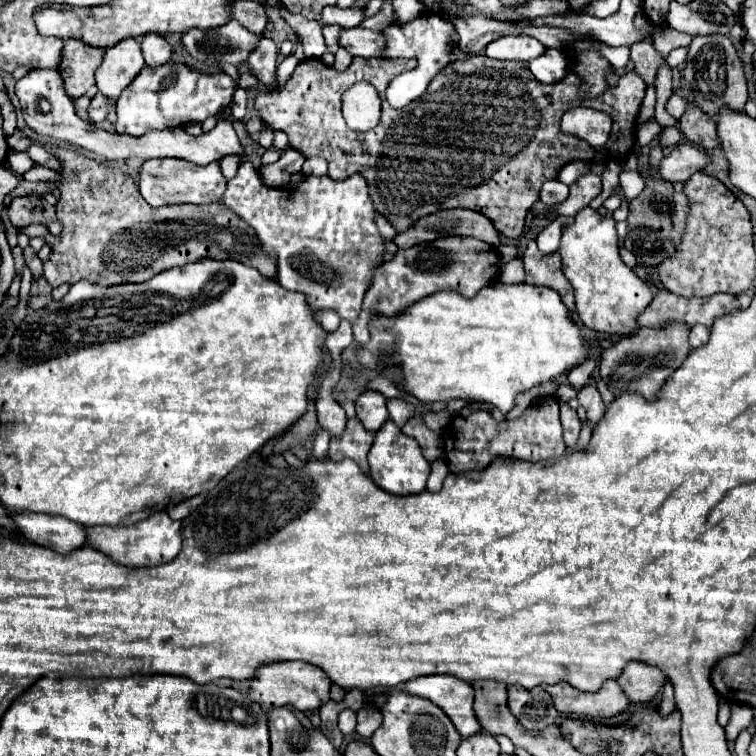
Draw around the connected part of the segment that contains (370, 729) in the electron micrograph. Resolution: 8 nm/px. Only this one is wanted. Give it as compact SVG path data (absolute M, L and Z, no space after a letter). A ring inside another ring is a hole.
M363 707L359 713L357 713L357 727L355 727L355 733L363 739L369 739L377 727L381 725L381 713L379 709L375 707Z

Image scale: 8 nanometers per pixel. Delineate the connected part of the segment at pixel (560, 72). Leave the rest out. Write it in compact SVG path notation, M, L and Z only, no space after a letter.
M547 49L529 61L529 71L541 83L559 83L569 73L569 59L559 49Z

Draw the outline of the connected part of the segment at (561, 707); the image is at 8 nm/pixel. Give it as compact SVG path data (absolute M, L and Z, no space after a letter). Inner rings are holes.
M615 681L605 683L605 687L597 693L583 693L567 687L567 683L551 685L545 689L549 691L549 695L553 695L555 709L565 715L577 713L593 719L611 719L615 715L621 715L629 707L629 699Z

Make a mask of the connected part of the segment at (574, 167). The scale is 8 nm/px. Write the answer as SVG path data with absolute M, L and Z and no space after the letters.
M567 163L563 169L561 169L561 177L559 181L565 183L565 185L573 185L581 175L589 173L589 165L587 163Z

